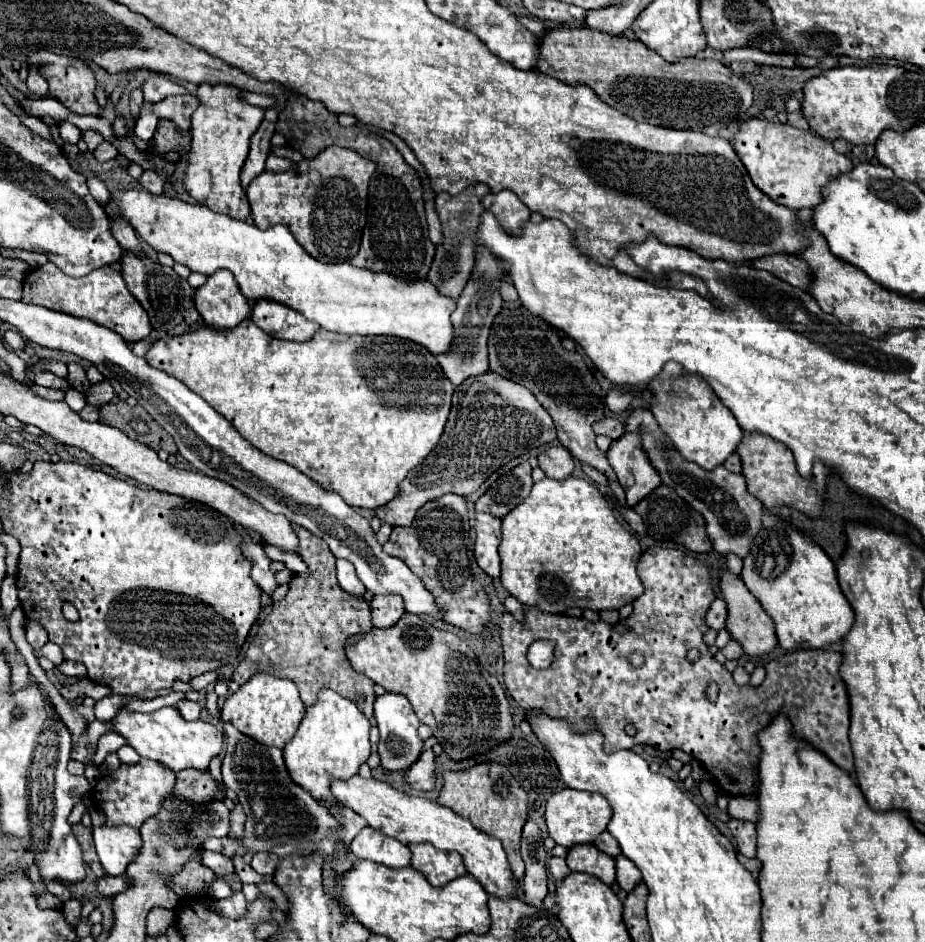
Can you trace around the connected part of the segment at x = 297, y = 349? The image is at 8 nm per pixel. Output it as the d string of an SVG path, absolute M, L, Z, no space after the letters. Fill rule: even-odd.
M252 320L240 324L240 328L234 328L232 332L216 332L212 328L200 328L196 332L188 332L188 334L182 334L182 336L164 336L160 340L156 340L156 344L148 350L146 354L146 360L150 366L158 368L158 370L164 370L168 374L172 374L174 378L178 378L180 382L184 382L192 392L196 392L198 396L202 396L218 414L222 414L224 418L228 418L230 424L234 424L234 428L252 444L256 446L258 450L262 450L264 454L276 458L276 460L282 460L294 468L298 468L302 474L306 474L308 478L312 478L314 482L320 482L320 486L324 490L332 490L332 492L338 492L346 504L350 506L356 506L356 508L370 508L370 510L376 510L384 504L388 504L392 500L392 496L396 496L400 492L400 480L404 480L408 476L410 470L414 470L440 442L440 436L444 432L444 426L446 426L446 420L448 420L448 414L450 414L450 400L452 400L452 392L454 392L454 386L452 382L446 380L438 360L422 346L410 342L410 340L400 340L400 338L392 338L392 336L354 336L354 338L336 338L332 332L328 330L318 330L314 334L314 338L306 340L306 342L288 342L288 340L276 340L276 338L270 338L264 330L260 330ZM366 352L388 352L388 358L392 360L400 360L400 374L416 374L418 380L422 380L424 384L432 384L432 394L436 396L428 408L424 406L418 406L418 410L412 410L412 406L392 406L390 402L384 400L382 396L382 390L378 390L374 384L372 384L372 378L366 376L364 368L360 366L360 356L366 354Z

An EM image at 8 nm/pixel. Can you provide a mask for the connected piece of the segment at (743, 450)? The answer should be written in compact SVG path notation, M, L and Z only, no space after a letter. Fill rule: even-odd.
M744 434L738 454L742 458L742 474L748 484L748 492L756 496L766 510L776 508L794 508L810 518L818 518L824 508L824 494L826 494L826 474L828 468L820 462L814 464L814 476L804 480L798 470L792 452L786 446L778 446L776 440L762 436L762 434Z

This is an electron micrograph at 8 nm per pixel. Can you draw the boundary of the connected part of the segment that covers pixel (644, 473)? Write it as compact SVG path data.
M626 432L622 438L612 442L606 456L618 476L620 486L626 492L628 506L638 504L644 496L662 484L660 474L642 448L642 438L638 432Z

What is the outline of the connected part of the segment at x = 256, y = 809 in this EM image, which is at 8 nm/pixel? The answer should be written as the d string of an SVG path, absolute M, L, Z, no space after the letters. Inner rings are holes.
M224 724L224 732L226 732L226 754L224 754L224 760L222 760L222 776L224 776L224 784L238 794L238 804L246 812L244 842L240 844L232 838L209 837L203 844L204 850L222 852L224 856L246 854L248 850L252 850L252 852L274 852L274 854L286 858L286 856L310 856L314 852L324 854L324 856L332 856L332 854L336 854L340 844L344 848L350 848L350 842L354 840L354 836L366 826L366 820L362 816L358 816L356 812L340 806L338 810L344 816L344 826L342 826L342 822L336 816L332 816L330 808L326 804L322 804L322 800L314 800L308 790L304 790L296 782L292 782L292 778L286 770L284 756L282 756L280 748L264 746L264 744L244 736L242 732L238 732L232 724Z

